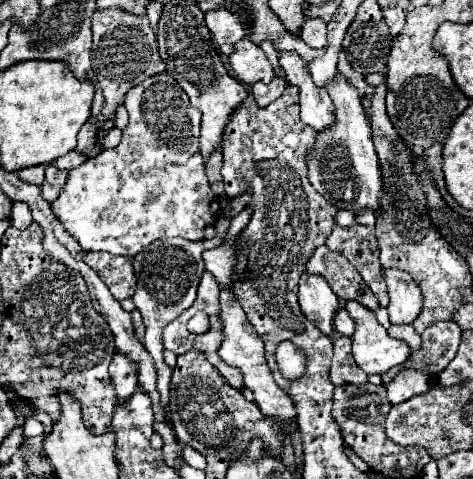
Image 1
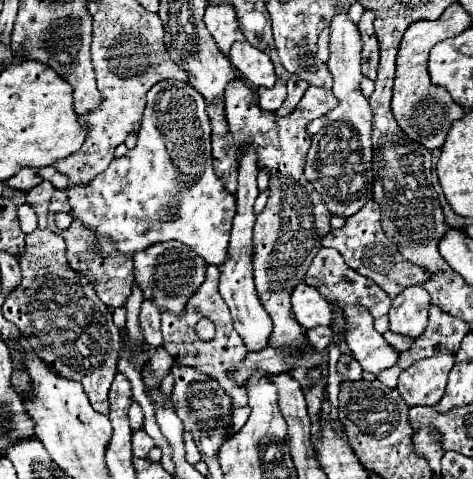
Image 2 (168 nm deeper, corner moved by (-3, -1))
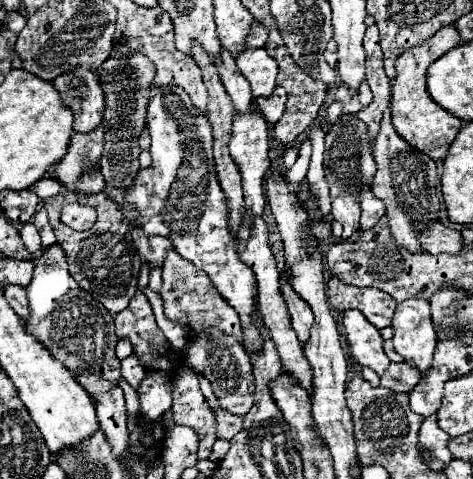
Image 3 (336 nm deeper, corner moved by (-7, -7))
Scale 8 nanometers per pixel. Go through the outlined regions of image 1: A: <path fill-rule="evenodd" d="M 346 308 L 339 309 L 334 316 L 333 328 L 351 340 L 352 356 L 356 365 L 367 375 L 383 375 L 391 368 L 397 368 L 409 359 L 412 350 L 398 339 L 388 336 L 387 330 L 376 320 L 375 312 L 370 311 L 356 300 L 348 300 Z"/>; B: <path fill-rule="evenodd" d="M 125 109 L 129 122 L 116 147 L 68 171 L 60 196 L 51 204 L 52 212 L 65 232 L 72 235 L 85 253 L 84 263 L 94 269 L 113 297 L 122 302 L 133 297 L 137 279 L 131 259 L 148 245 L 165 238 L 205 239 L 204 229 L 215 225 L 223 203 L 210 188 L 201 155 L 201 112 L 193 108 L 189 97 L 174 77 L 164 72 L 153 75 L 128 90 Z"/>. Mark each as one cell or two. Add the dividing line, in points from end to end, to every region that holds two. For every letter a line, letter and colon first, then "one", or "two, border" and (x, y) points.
A: two, border (346, 308), (345, 310), (354, 323), (354, 330), (351, 336)
B: two, border (85, 252), (92, 250), (104, 251), (127, 256), (130, 259)

